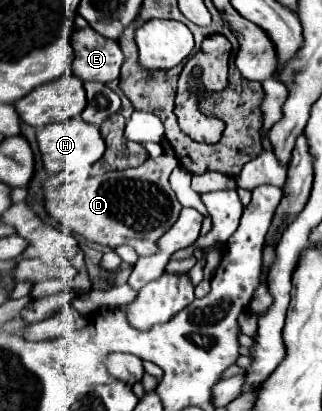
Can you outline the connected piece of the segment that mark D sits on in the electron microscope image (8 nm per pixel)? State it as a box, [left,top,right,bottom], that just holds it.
[46,153,180,256]

